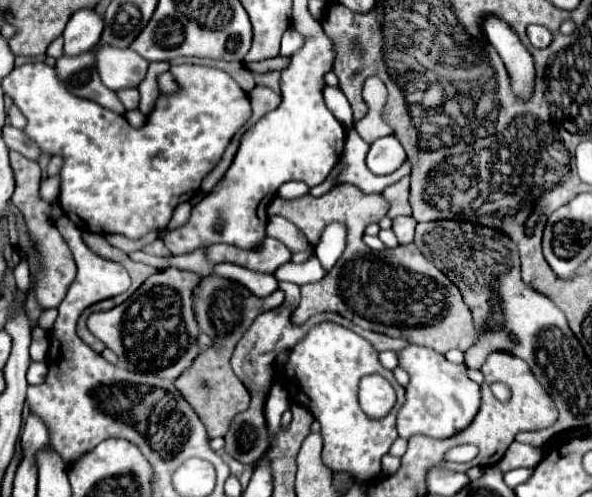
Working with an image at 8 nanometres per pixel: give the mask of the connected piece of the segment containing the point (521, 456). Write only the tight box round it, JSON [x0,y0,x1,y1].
[497,442,545,472]

